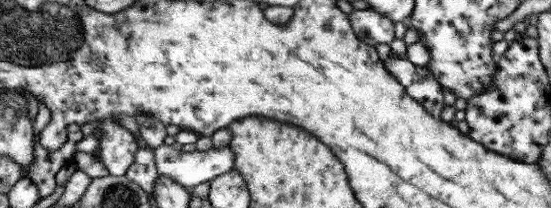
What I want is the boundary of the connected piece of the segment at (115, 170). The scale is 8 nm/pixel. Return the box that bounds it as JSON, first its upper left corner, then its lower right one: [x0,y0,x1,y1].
[99,118,139,176]

